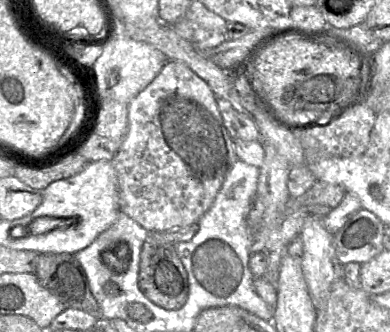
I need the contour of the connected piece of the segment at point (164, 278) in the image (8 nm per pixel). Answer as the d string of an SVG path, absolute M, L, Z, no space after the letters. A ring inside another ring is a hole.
M150 231L143 244L138 273L141 292L157 306L176 310L182 307L188 295L188 275L178 255L176 243L166 240L163 232Z

